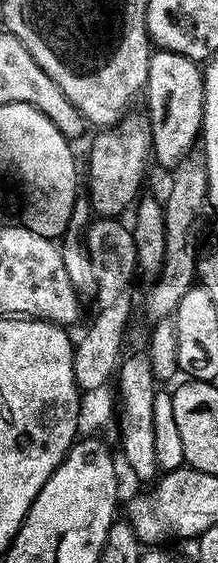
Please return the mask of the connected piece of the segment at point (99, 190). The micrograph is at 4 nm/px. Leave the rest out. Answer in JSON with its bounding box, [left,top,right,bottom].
[90,114,152,218]

